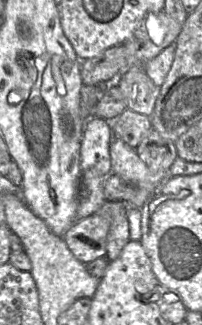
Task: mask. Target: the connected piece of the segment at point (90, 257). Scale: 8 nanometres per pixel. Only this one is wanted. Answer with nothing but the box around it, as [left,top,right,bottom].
[63,201,128,264]

